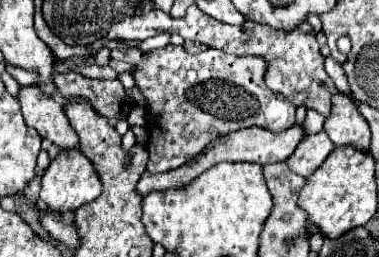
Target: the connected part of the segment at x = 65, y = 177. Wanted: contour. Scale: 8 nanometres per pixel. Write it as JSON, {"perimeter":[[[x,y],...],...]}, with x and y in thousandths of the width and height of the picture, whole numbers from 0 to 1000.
{"perimeter":[[[164,584],[153,615],[132,630],[121,654],[121,677],[111,685],[111,739],[106,739],[106,778],[148,825],[179,825],[179,817],[206,817],[216,794],[232,794],[253,778],[269,747],[269,708],[264,685],[253,677],[243,630],[206,584]]]}

